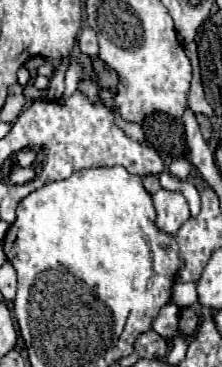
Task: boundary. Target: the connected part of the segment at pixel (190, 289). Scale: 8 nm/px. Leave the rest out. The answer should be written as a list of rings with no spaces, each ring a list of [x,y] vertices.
[[[177,283],[173,287],[173,303],[177,307],[189,307],[197,301],[197,283]]]

